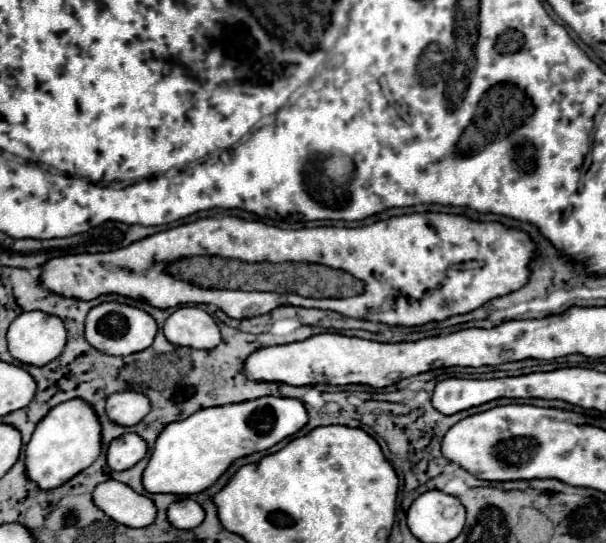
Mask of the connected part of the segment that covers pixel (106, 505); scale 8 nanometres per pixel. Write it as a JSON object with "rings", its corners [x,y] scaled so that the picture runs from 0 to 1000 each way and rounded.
{"rings":[[[188,882],[172,886],[155,901],[152,923],[172,948],[208,971],[241,971],[257,956],[257,934],[244,915]]]}

